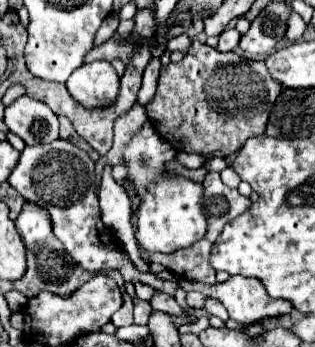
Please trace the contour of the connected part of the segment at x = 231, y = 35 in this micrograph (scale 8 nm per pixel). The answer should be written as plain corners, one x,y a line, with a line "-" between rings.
226,29
226,31
222,31
222,35
220,35
218,39
220,39
218,49
220,49
222,53
226,53
226,51
236,51
236,49
238,49
238,41
240,41
240,33
238,33
236,29

